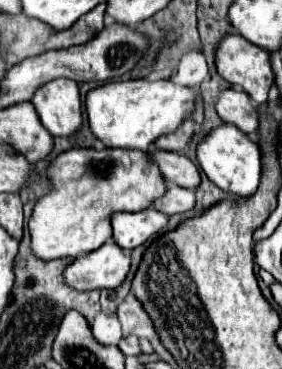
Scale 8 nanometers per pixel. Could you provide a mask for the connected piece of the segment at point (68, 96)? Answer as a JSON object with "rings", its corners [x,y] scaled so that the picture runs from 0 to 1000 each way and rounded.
{"rings":[[[191,214],[149,230],[113,268],[149,339],[191,371],[262,366],[291,344],[284,247],[270,257],[270,220]]]}

